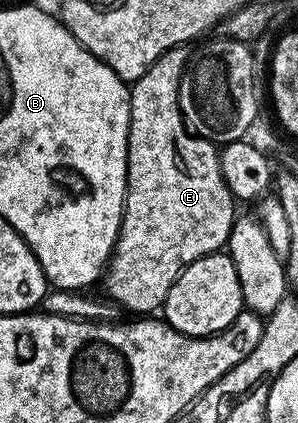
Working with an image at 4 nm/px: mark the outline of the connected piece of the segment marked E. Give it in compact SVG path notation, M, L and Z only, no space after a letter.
M190 46L174 47L165 53L161 53L161 57L157 57L157 61L153 61L153 65L149 65L149 69L145 69L145 73L141 78L130 84L131 92L131 116L129 117L129 137L127 138L127 200L123 202L123 220L119 226L119 236L115 242L115 250L112 251L110 260L105 268L105 274L101 279L101 287L104 287L106 298L111 302L119 304L124 312L134 314L139 317L146 316L148 313L155 313L160 310L165 301L165 297L169 293L169 289L173 285L173 281L177 281L179 274L187 268L193 261L197 261L206 255L214 255L226 244L231 226L234 225L237 218L237 200L231 194L230 189L225 185L225 177L221 177L221 165L219 164L219 151L216 144L210 139L201 139L198 135L192 133L187 124L183 121L183 114L179 108L179 86L181 85L181 77L183 71L187 68L187 60L193 54Z

